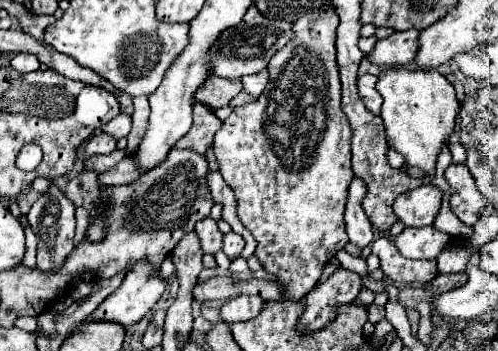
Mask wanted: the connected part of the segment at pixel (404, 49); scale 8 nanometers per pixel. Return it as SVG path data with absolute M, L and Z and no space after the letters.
M395 31L387 39L377 41L369 57L379 67L407 65L415 59L417 49L419 49L419 31Z

